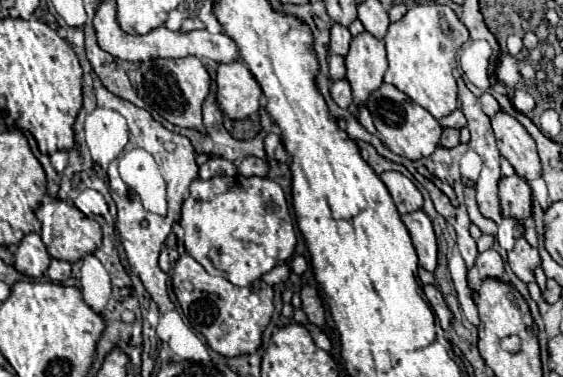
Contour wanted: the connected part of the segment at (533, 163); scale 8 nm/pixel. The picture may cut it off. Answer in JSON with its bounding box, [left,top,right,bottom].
[491,111,541,181]

